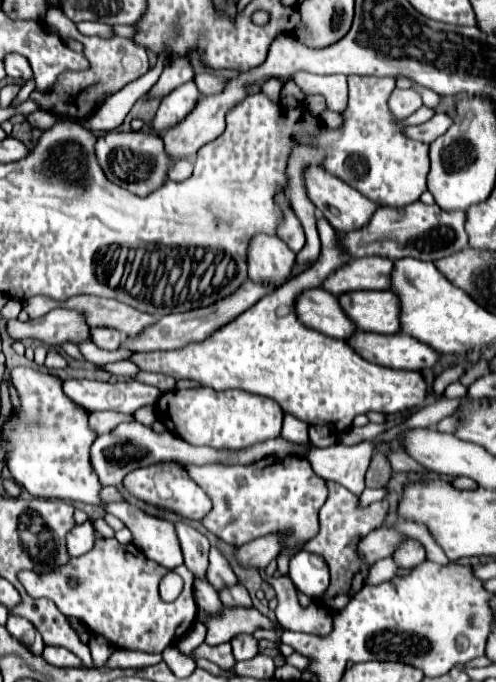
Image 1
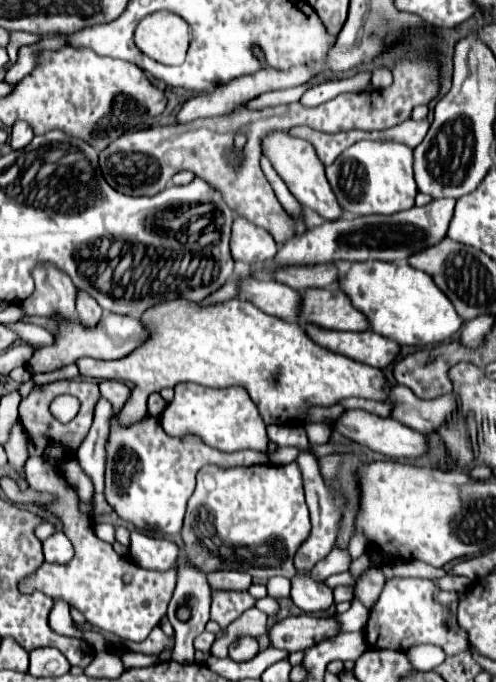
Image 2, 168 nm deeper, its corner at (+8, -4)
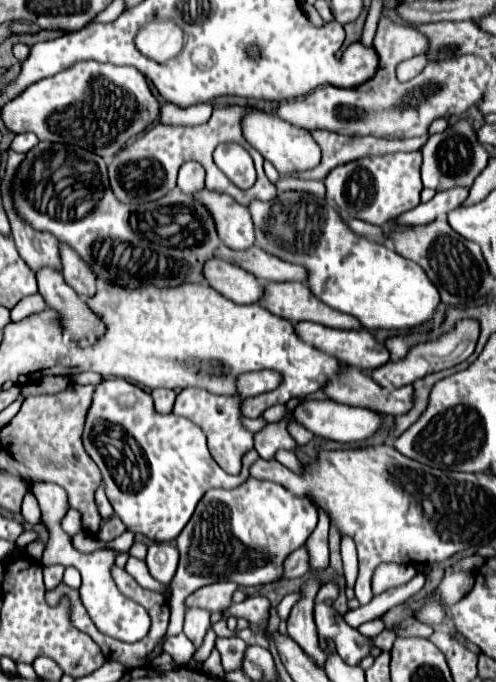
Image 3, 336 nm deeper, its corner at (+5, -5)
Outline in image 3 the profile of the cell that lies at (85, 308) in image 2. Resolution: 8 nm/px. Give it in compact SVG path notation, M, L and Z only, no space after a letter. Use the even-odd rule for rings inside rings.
M60 244L60 256L62 256L62 274L66 284L70 284L78 296L88 298L96 294L96 276L90 272L90 266L68 246Z

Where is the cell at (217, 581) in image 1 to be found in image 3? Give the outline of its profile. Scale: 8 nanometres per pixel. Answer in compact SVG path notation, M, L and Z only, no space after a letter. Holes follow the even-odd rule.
M248 596L244 602L232 604L226 610L224 618L228 618L228 616L244 618L248 622L256 622L256 624L266 626L268 624L268 618L270 618L270 602L264 596Z

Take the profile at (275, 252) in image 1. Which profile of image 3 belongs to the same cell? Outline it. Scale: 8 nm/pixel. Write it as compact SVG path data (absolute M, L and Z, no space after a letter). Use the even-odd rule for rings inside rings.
M202 188L192 194L196 200L202 200L206 208L210 208L210 216L214 216L214 226L218 228L220 240L232 250L246 250L254 244L254 226L246 206L232 200L222 192L210 192Z

